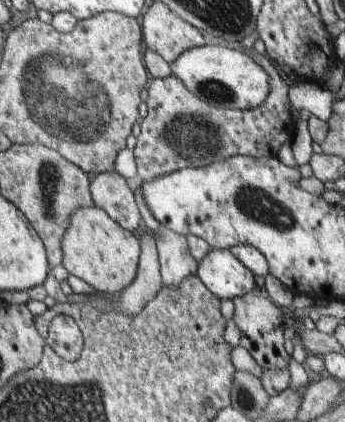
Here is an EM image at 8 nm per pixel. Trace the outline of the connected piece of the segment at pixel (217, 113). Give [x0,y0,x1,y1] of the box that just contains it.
[134,52,296,181]

